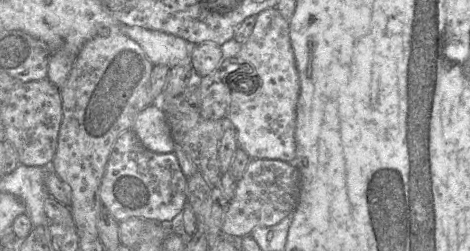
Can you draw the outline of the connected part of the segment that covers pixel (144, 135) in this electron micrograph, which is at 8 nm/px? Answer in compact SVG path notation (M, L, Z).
M159 102L148 105L137 115L132 130L148 150L174 152L176 144Z

